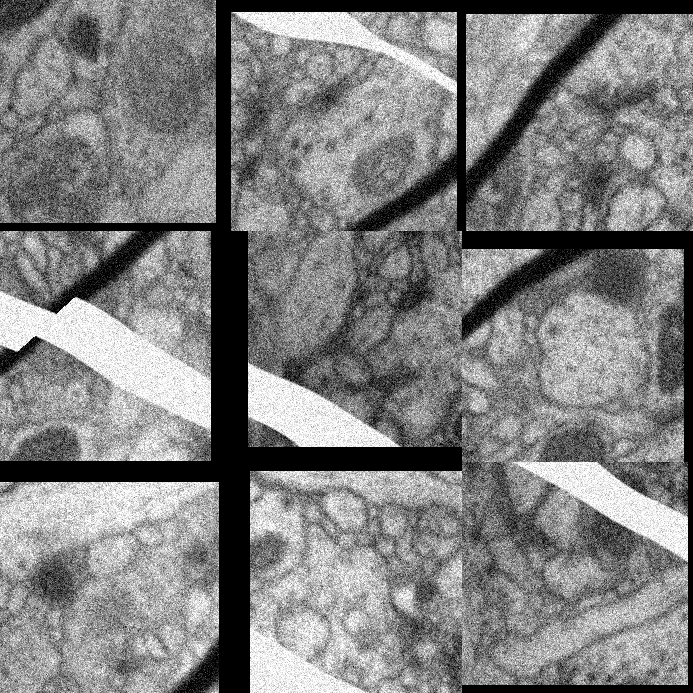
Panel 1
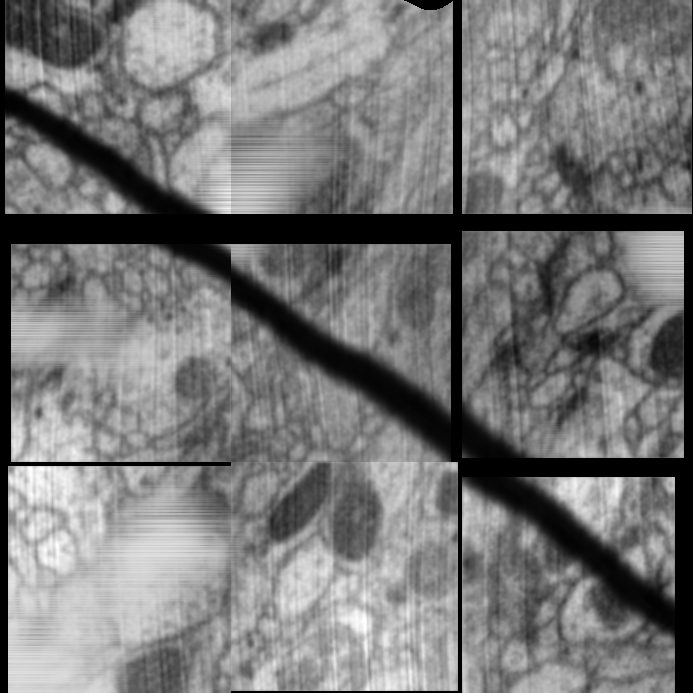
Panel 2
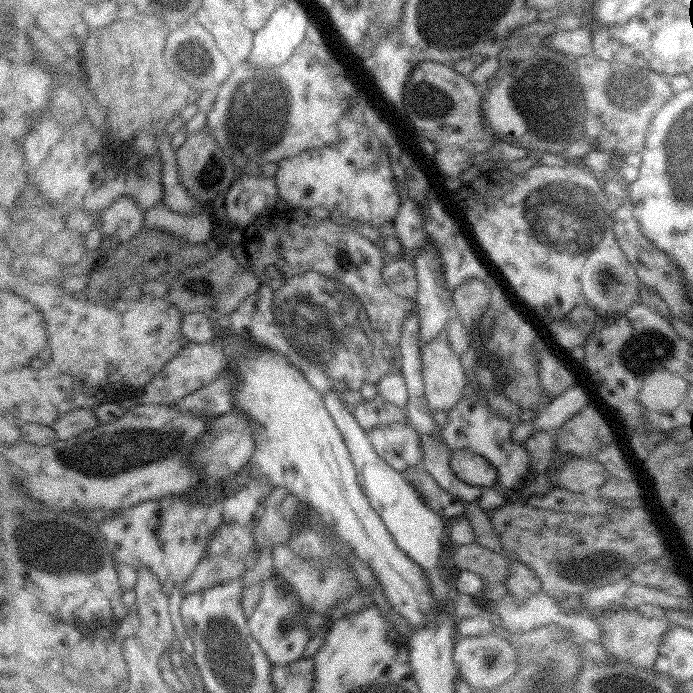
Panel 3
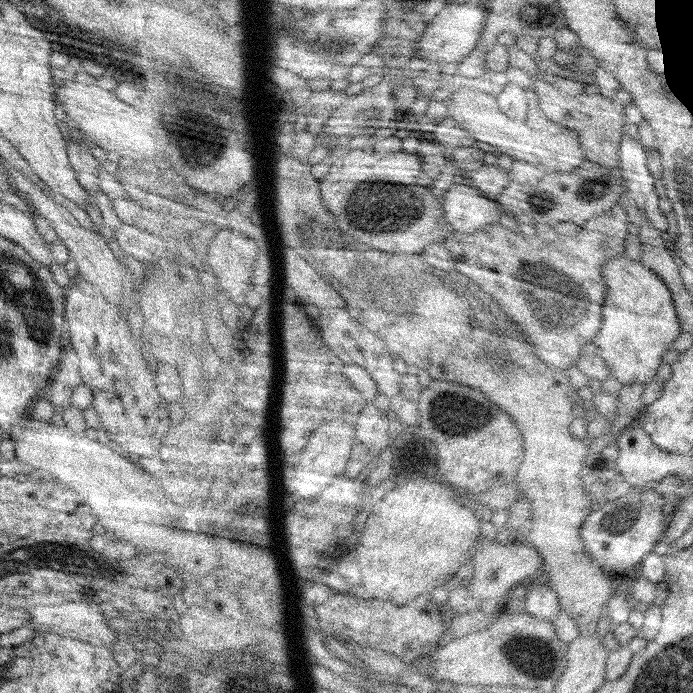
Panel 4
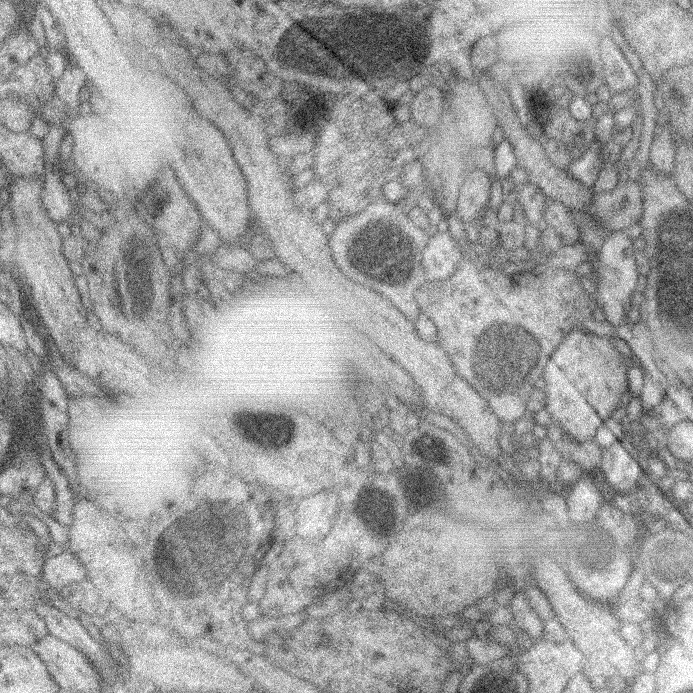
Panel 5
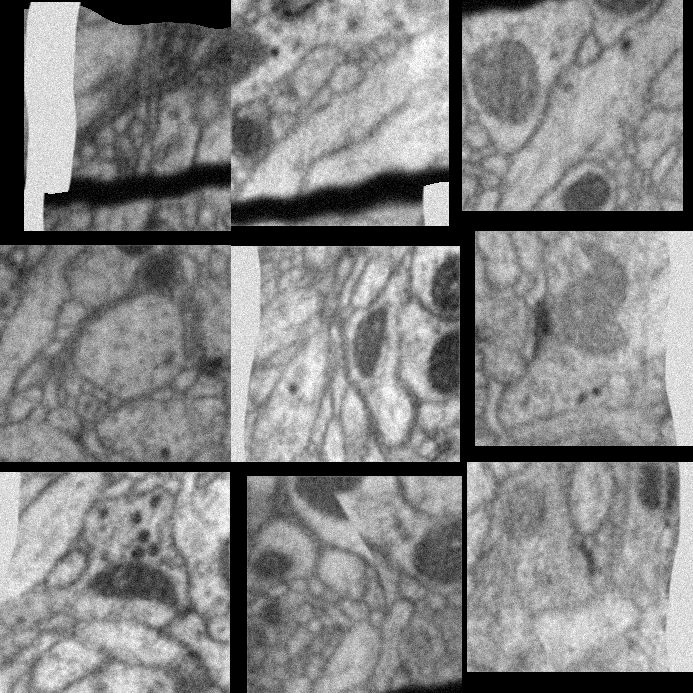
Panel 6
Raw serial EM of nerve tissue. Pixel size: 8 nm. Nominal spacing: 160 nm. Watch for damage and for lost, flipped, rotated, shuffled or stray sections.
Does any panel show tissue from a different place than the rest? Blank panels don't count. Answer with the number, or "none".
3

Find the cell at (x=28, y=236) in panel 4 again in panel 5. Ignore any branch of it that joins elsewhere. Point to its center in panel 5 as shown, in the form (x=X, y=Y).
(x=0, y=324)

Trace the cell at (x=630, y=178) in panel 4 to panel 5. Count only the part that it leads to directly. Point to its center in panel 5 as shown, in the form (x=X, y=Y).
(x=618, y=273)

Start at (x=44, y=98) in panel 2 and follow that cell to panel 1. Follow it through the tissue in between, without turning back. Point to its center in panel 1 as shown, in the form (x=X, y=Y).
(x=346, y=510)

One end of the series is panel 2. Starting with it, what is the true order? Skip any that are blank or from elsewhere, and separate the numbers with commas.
2, 1, 5, 6, 4

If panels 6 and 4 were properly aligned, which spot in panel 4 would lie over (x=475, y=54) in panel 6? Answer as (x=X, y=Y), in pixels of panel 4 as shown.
(x=581, y=287)

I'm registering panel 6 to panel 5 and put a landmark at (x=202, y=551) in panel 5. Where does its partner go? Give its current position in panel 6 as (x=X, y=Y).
(x=596, y=315)

